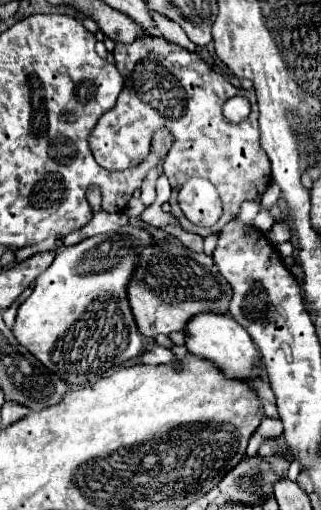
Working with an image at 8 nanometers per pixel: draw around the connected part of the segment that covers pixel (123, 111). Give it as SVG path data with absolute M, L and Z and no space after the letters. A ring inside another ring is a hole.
M147 36L147 38L139 38L133 44L117 44L113 56L115 56L117 70L125 78L125 88L119 94L115 108L109 110L107 114L103 114L89 134L89 146L91 146L91 152L97 160L97 164L103 166L105 170L125 170L125 168L137 166L139 162L145 160L145 156L150 152L153 132L159 128L171 130L175 136L175 142L167 154L167 162L165 162L165 170L167 170L165 174L173 186L173 194L169 200L171 214L179 220L179 224L185 232L193 232L203 238L209 234L219 234L221 228L239 214L241 204L245 200L259 200L271 182L271 166L267 162L267 154L263 154L263 148L259 146L259 124L257 124L259 110L257 110L255 92L235 88L223 74L215 72L205 60L201 60L201 56L197 52L187 52L185 48L171 44L165 38ZM233 96L245 96L251 102L251 114L247 116L247 120L243 120L239 124L231 124L223 116L223 104ZM191 176L207 178L217 188L217 192L221 196L223 214L217 220L217 224L211 228L201 228L201 226L191 224L183 216L183 212L177 204L179 186L183 186L183 182L187 182L187 178L191 178Z

